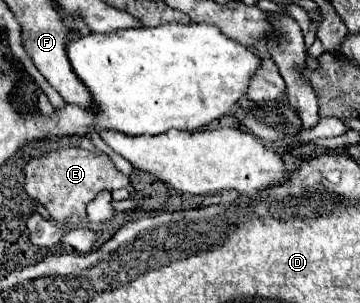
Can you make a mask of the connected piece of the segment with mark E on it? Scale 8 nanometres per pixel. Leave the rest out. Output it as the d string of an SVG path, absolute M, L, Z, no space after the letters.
M73 147L51 149L33 157L25 167L25 191L31 199L45 205L51 219L59 225L83 225L87 221L87 203L101 191L115 191L129 185L129 177L115 169L111 157L103 151L87 151Z

